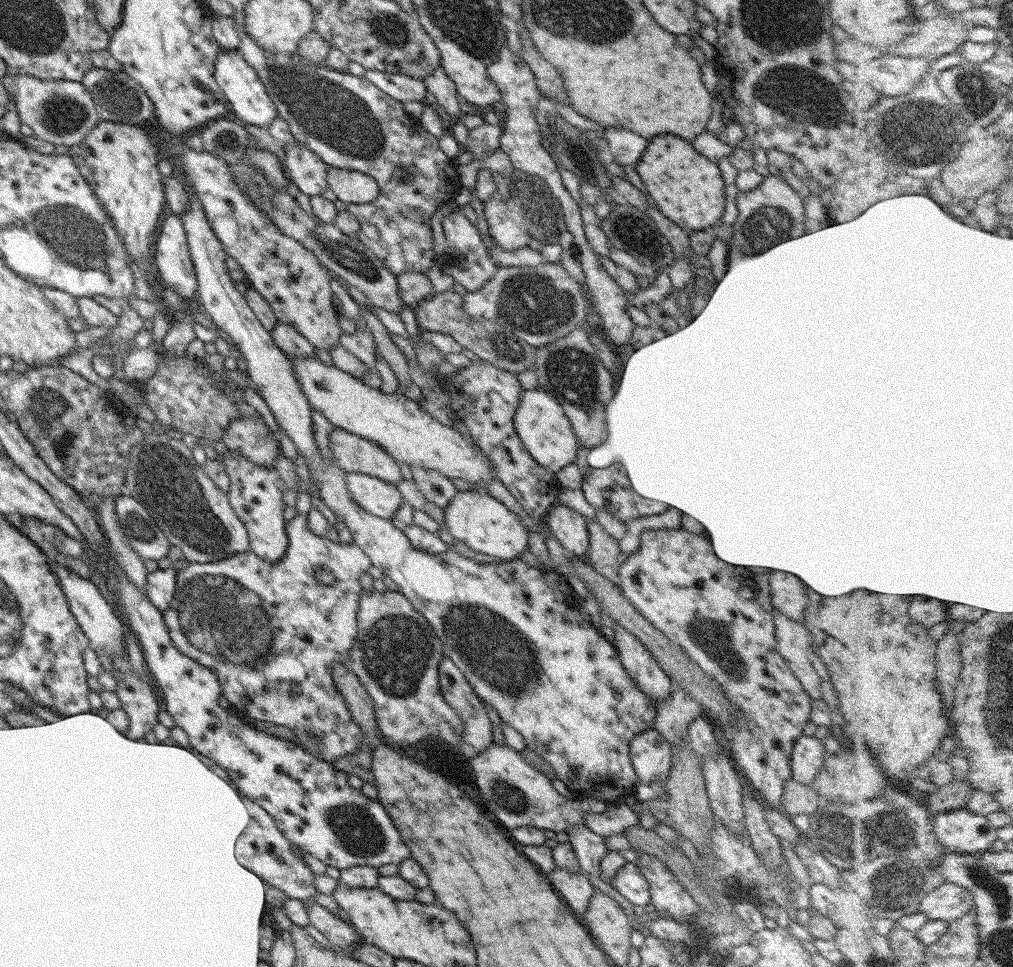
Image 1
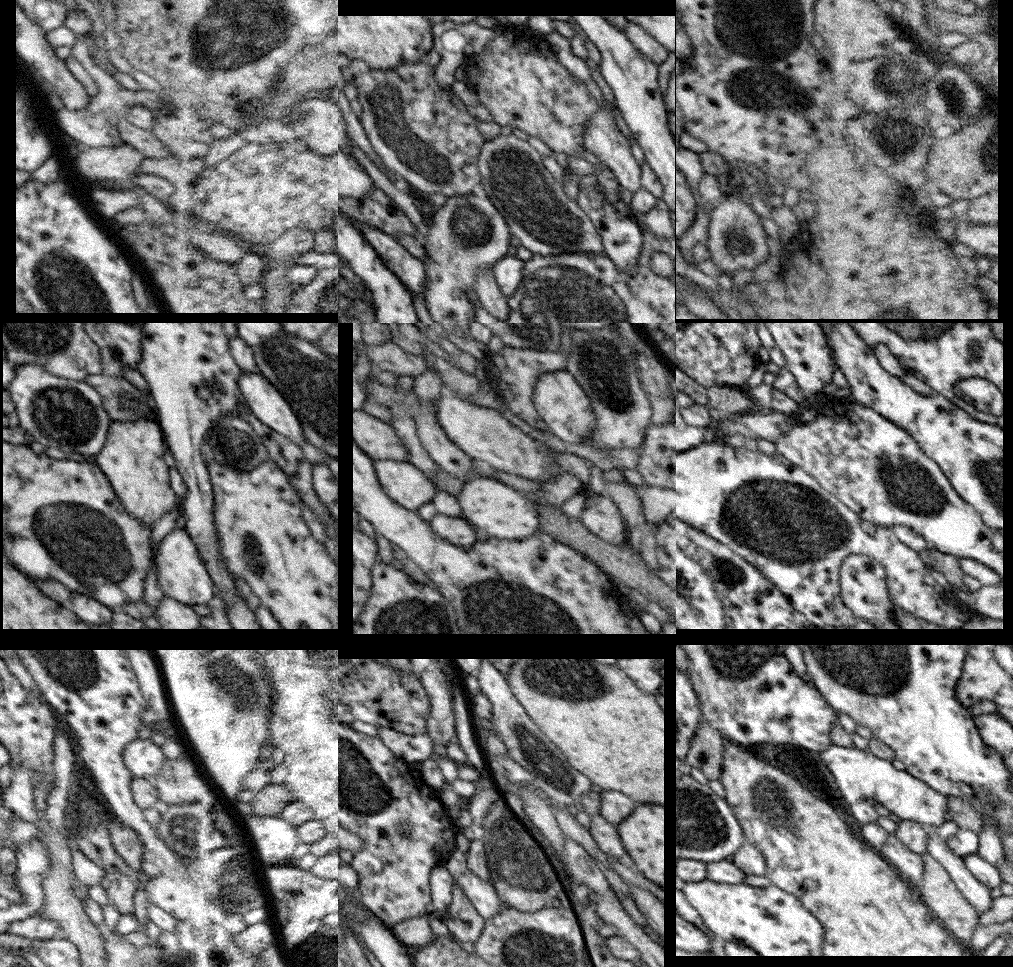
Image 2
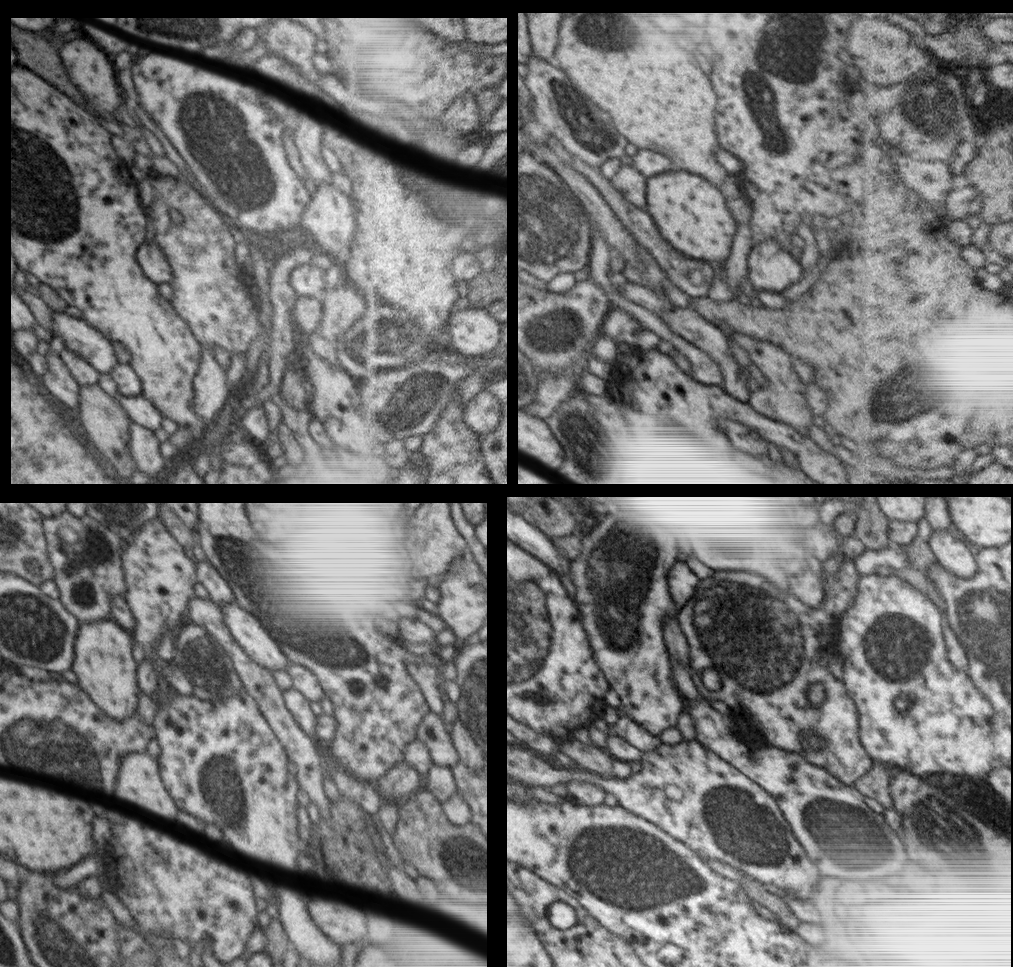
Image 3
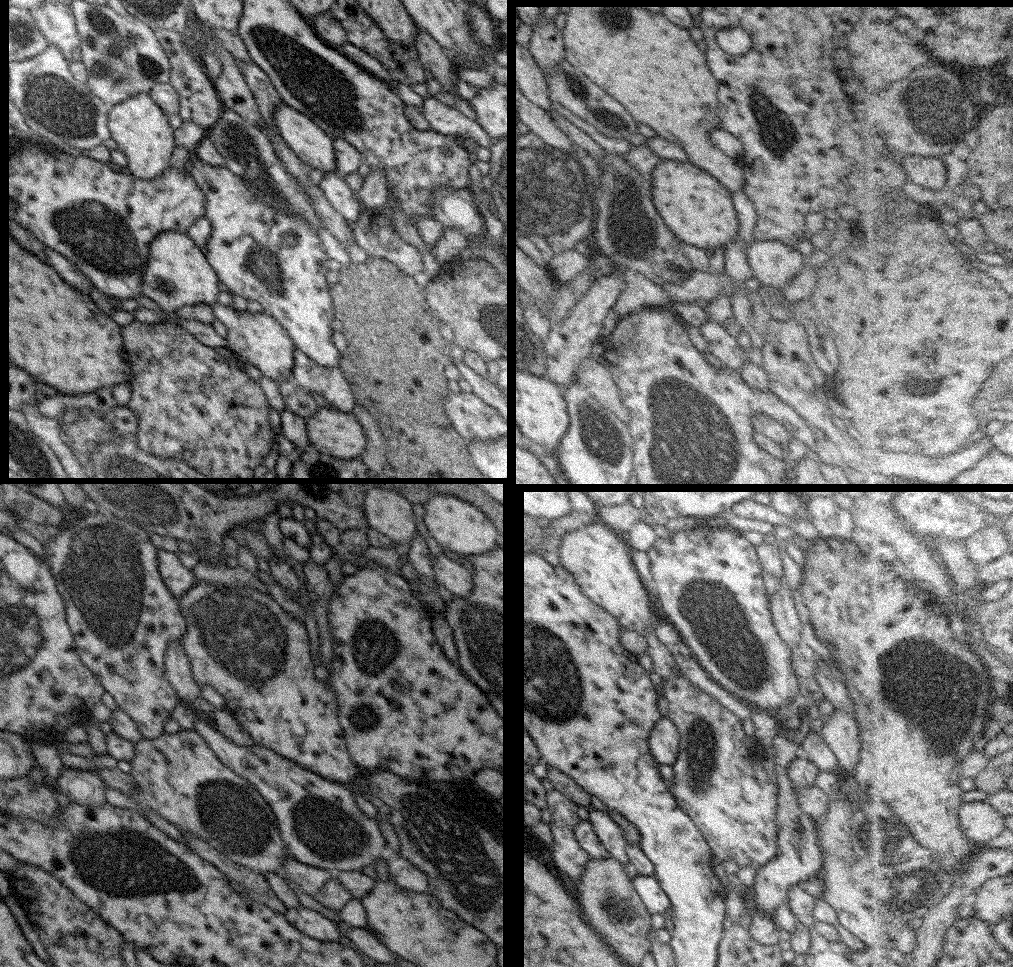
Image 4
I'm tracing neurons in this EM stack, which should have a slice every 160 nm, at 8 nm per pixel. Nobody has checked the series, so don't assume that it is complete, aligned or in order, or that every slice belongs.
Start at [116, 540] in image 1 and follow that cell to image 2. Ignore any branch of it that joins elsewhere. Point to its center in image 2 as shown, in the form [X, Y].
[491, 297]

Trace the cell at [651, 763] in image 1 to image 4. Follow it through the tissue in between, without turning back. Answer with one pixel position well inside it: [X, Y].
[665, 739]

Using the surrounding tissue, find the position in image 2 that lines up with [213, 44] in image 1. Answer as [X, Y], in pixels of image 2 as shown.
[225, 345]

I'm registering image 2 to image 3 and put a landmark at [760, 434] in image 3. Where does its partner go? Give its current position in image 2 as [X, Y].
[70, 86]

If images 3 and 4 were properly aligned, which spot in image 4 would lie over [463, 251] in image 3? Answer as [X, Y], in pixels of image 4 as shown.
[965, 752]

